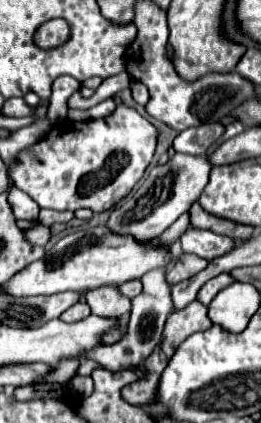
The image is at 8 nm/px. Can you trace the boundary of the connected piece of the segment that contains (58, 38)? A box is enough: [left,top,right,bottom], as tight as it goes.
[37,21,69,49]

